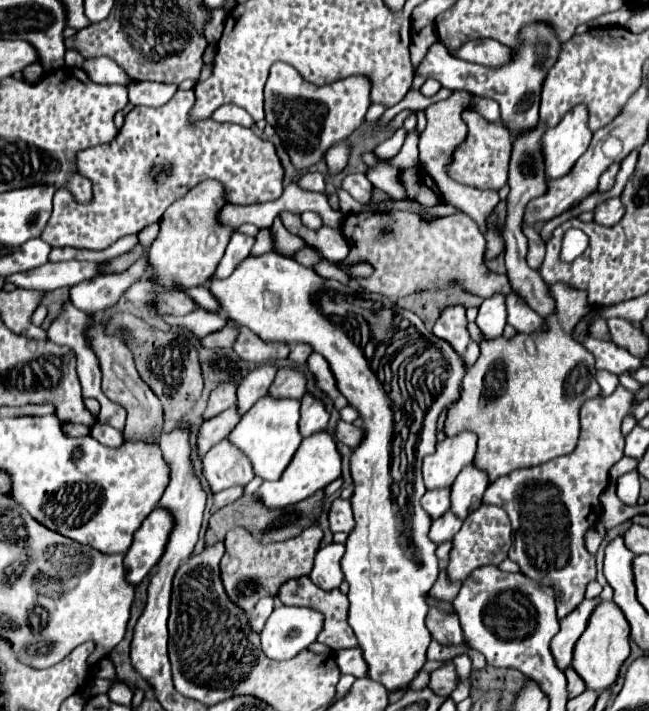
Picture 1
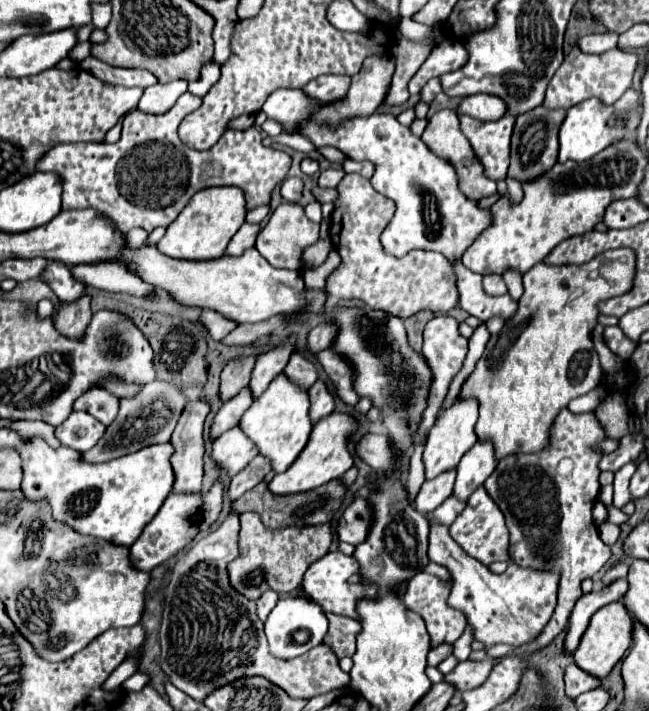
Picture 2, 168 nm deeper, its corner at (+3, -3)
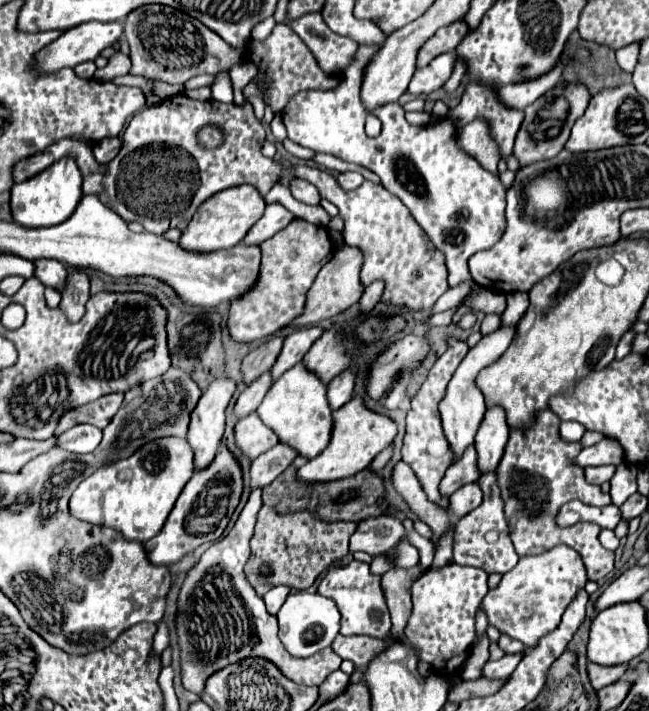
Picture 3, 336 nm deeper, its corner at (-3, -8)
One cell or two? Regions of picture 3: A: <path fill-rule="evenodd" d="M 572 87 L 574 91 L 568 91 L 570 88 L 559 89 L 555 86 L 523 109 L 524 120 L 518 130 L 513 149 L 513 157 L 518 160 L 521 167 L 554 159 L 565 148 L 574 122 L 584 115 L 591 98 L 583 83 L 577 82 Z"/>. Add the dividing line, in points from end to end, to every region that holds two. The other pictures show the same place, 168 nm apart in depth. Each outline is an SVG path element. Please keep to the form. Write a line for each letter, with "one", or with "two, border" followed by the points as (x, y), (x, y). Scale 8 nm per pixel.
A: one

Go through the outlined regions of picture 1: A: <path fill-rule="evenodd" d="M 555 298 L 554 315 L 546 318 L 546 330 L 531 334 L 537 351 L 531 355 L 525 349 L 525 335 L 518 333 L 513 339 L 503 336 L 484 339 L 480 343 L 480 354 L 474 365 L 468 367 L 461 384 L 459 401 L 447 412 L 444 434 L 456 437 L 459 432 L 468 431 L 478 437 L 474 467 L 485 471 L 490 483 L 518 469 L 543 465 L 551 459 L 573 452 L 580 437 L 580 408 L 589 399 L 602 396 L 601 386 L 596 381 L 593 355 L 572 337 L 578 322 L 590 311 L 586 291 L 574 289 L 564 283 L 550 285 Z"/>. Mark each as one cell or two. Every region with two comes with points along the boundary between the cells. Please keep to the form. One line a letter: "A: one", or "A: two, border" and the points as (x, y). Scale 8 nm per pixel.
A: one

